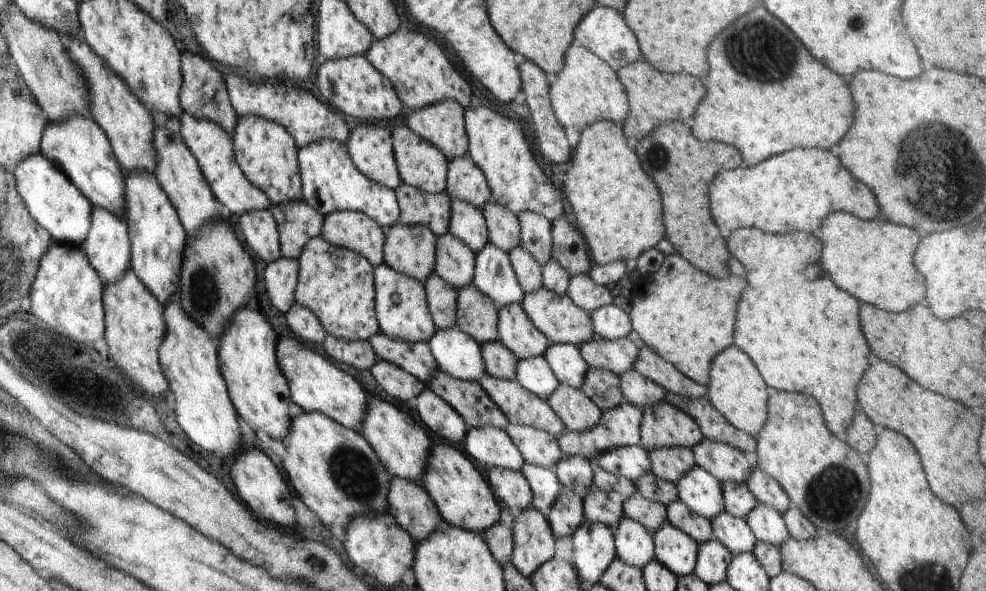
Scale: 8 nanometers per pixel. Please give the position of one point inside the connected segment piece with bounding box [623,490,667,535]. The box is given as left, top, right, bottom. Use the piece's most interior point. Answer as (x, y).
(652, 515)

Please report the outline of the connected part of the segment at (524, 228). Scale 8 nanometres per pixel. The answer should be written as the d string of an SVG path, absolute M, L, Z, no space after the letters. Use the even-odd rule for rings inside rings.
M524 211L518 216L521 226L521 246L532 253L544 266L553 251L551 239L551 222L541 214Z

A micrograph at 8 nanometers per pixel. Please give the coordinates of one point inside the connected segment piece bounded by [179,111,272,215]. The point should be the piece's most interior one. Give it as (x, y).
(211, 145)

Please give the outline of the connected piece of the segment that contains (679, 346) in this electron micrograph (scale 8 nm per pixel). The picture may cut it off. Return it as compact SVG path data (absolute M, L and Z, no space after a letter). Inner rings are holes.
M680 255L665 256L664 263L656 272L641 278L627 289L627 311L633 330L638 332L643 343L653 348L667 363L672 363L682 374L698 384L708 386L712 358L734 342L736 304L744 290L746 280L730 276L724 280L702 272Z

